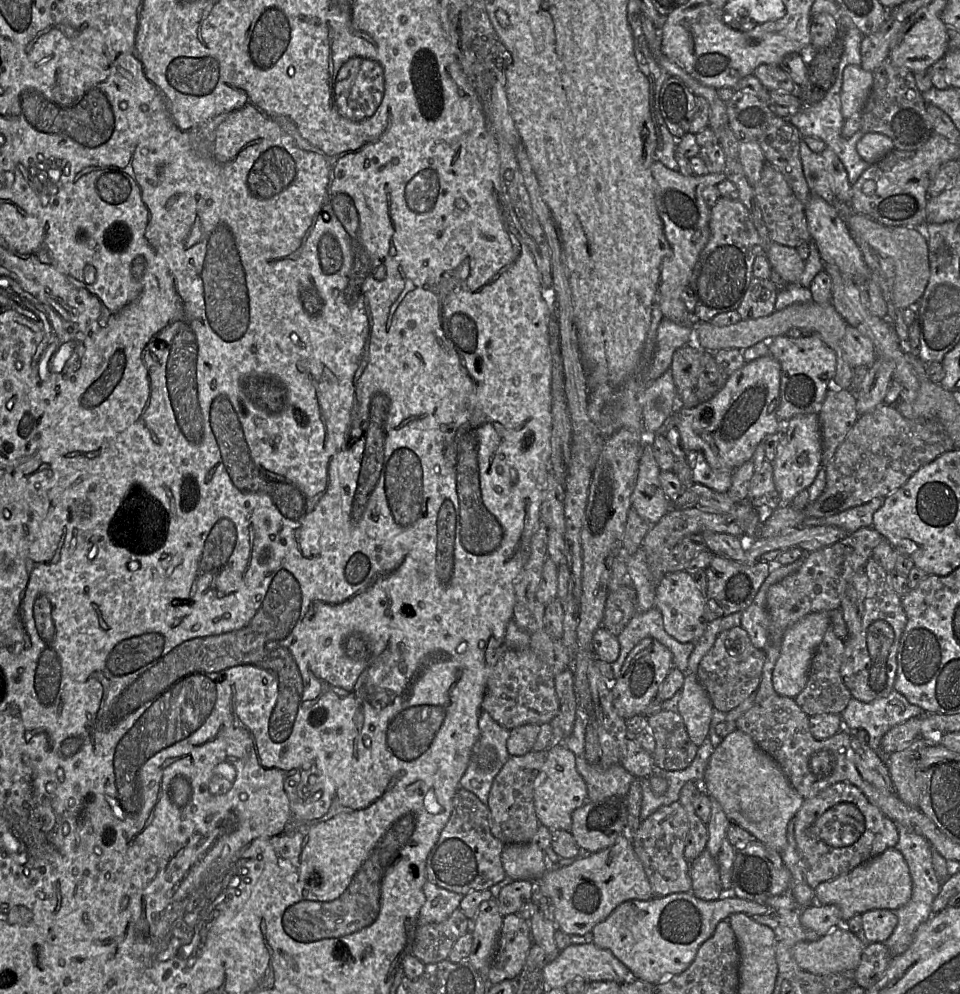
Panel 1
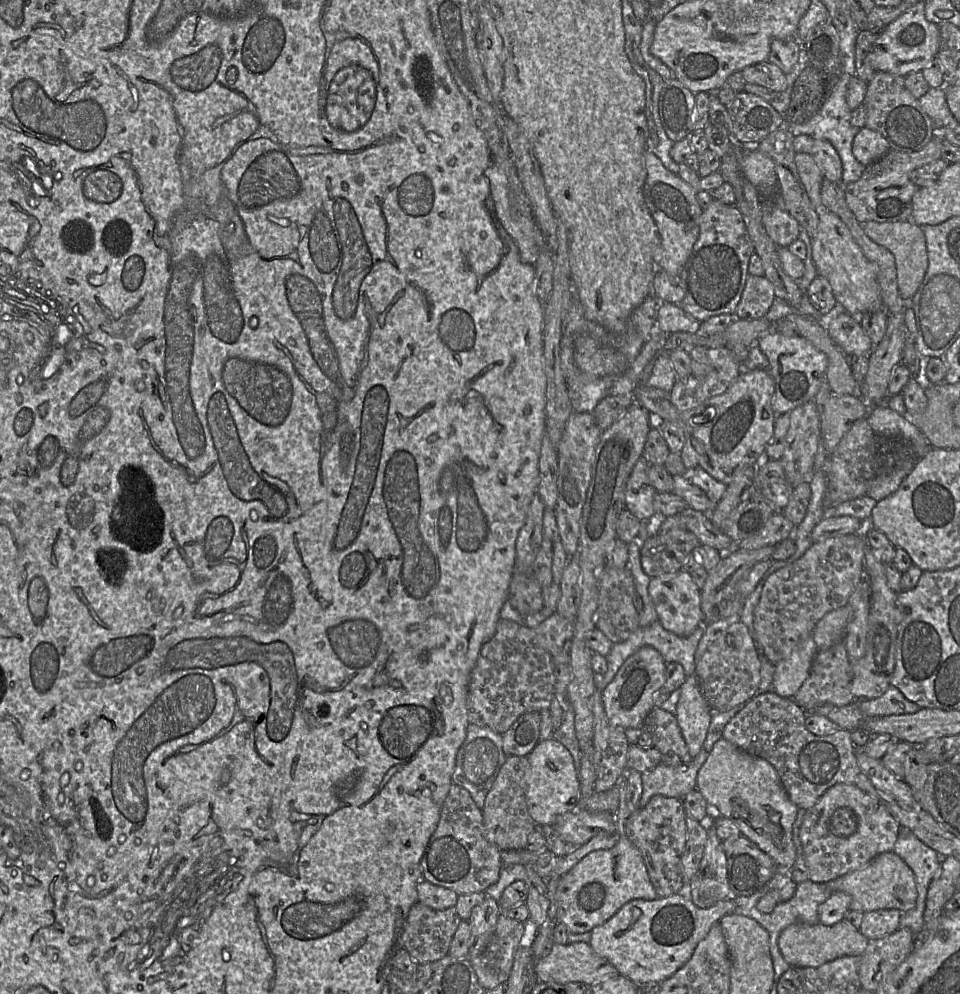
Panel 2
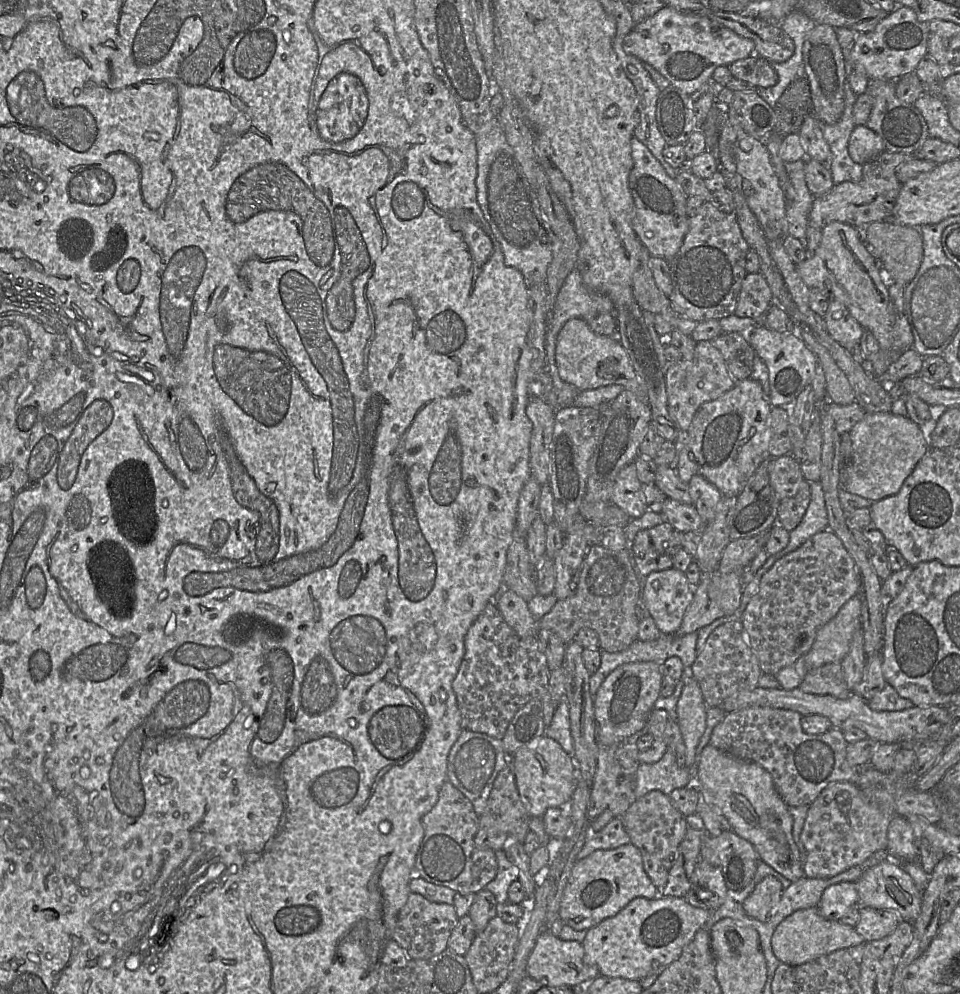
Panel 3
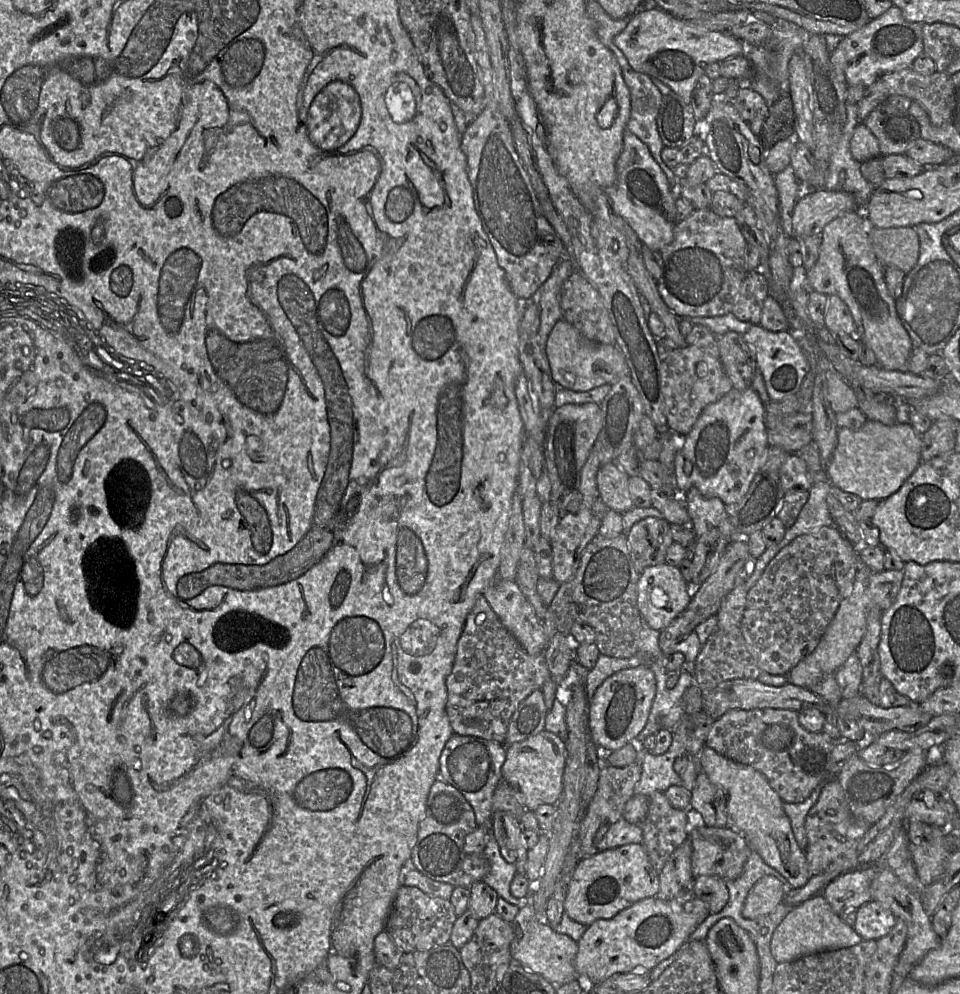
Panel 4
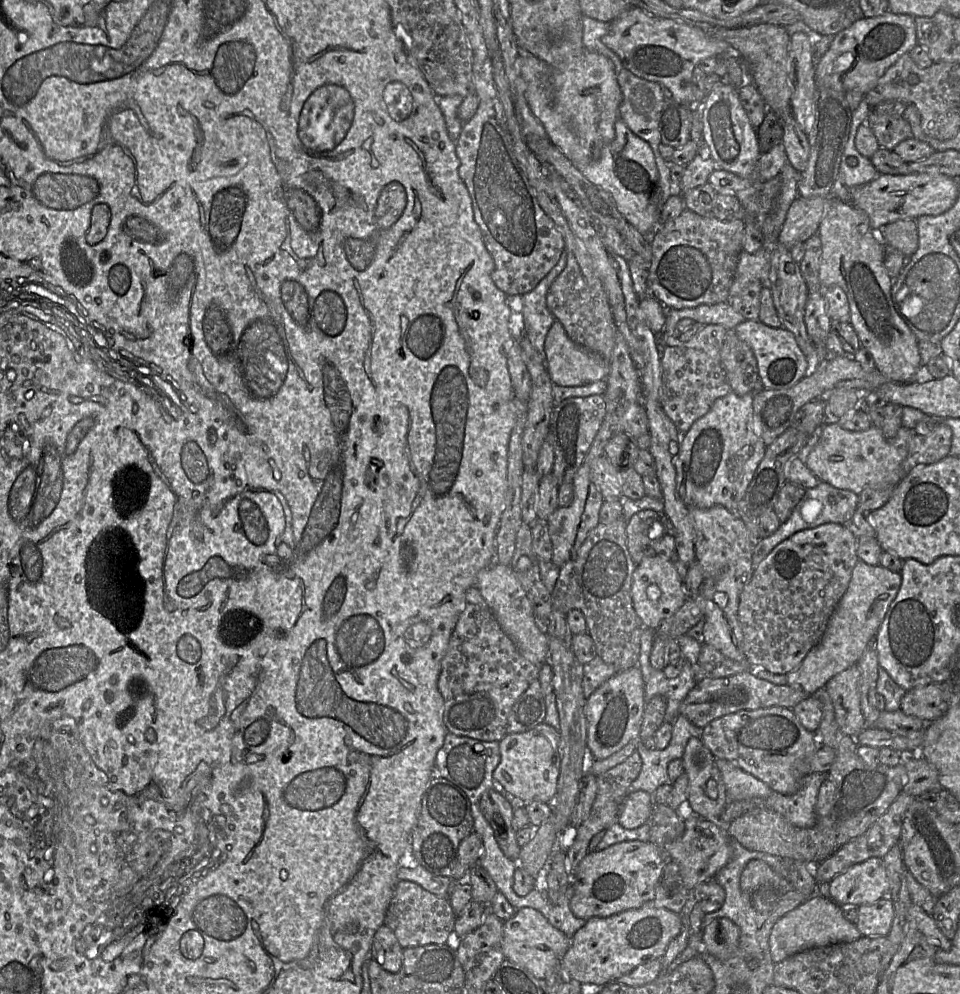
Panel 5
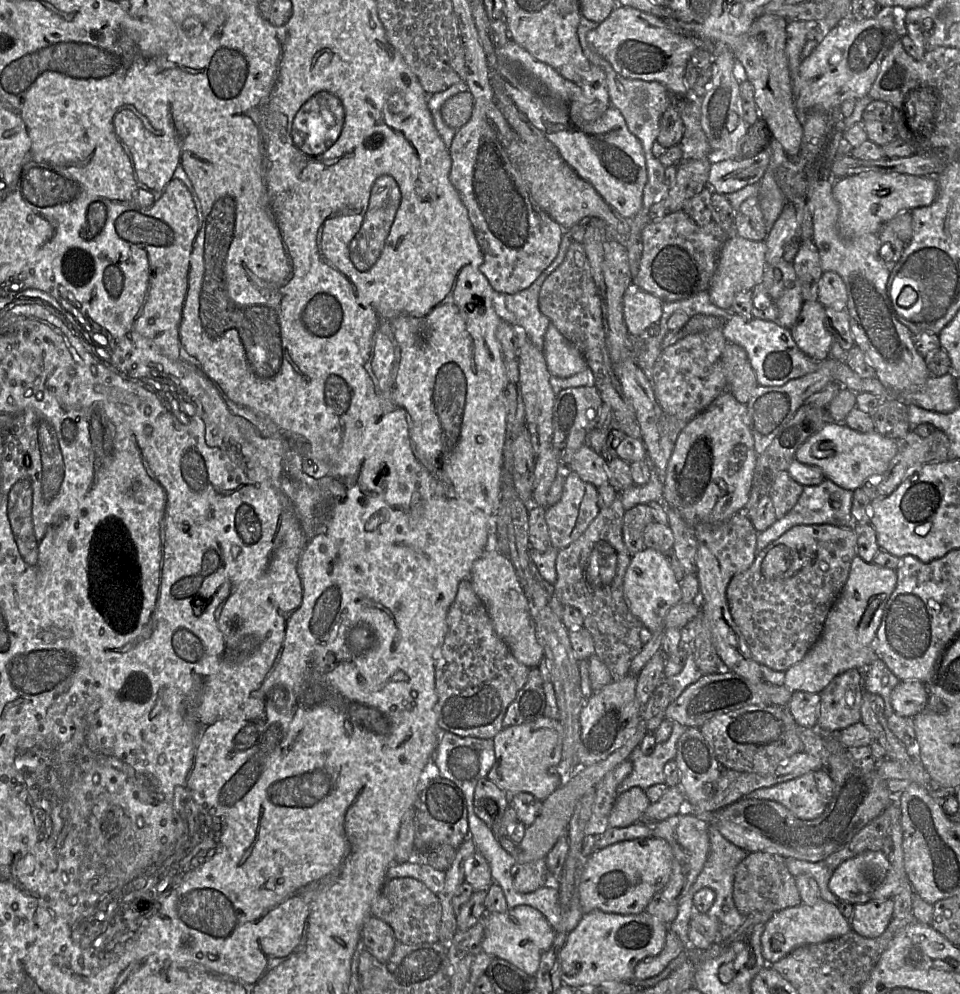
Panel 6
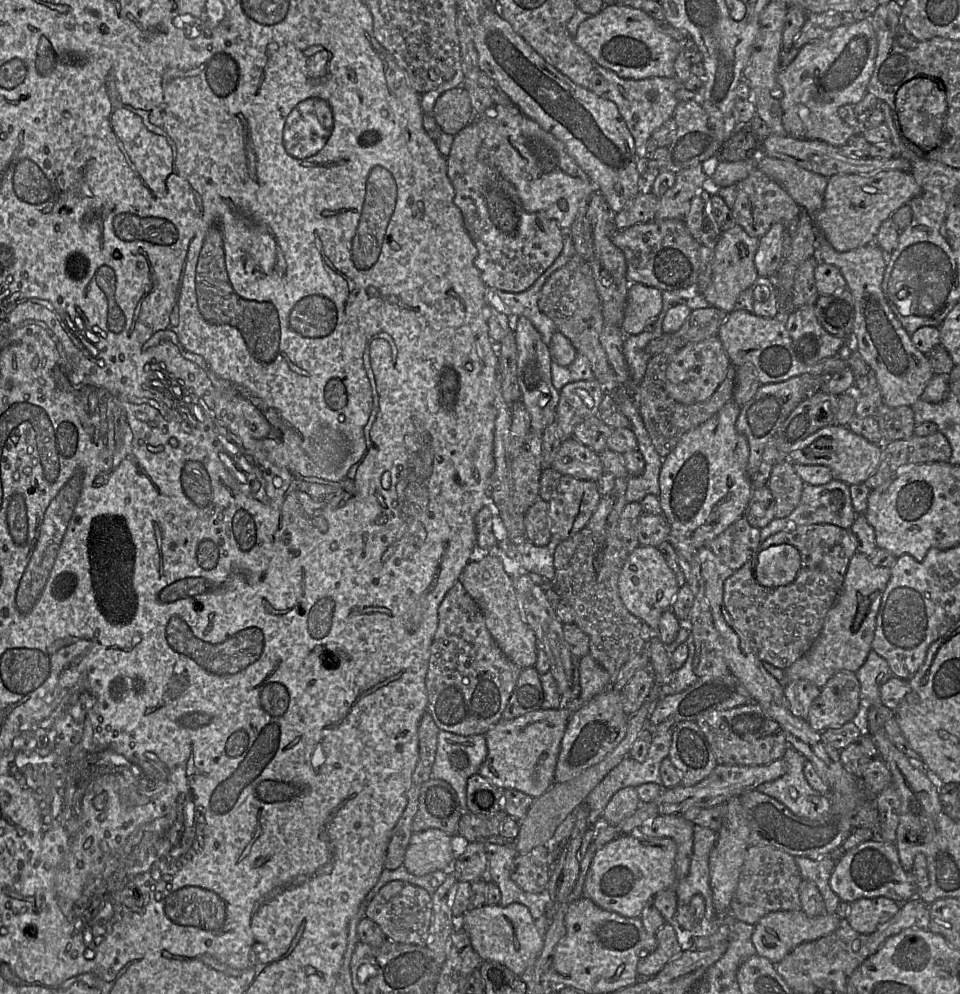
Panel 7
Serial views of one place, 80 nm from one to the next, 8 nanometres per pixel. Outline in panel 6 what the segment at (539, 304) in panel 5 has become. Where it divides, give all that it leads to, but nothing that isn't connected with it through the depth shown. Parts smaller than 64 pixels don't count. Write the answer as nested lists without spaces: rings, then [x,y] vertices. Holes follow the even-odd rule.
[[[564,233],[559,252],[549,267],[527,289],[514,294],[506,294],[505,296],[506,307],[516,316],[517,325],[524,327],[531,342],[541,350],[544,348],[545,334],[550,324],[550,319],[540,311],[540,290],[545,280],[564,261],[572,241],[574,241],[572,233]]]

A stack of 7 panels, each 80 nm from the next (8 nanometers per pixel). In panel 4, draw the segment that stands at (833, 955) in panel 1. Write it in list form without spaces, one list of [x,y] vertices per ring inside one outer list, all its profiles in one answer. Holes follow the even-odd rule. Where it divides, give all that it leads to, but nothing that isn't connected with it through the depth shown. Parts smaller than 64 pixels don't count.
[[[822,893],[796,905],[774,930],[770,948],[778,963],[790,962],[800,957],[826,950],[847,948],[862,941],[855,929],[843,922]]]

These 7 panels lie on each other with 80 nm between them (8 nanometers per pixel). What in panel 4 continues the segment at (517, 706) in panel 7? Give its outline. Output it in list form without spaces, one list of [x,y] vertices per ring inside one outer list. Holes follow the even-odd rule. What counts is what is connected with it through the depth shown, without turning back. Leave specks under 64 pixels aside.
[[[534,690],[512,714],[503,744],[509,746],[543,731],[547,712],[541,690]]]

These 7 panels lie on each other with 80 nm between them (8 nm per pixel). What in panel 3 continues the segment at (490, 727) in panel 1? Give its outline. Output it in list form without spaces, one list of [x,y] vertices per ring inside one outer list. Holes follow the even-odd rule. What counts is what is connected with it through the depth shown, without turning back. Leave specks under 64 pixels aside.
[[[463,729],[448,755],[447,780],[471,801],[476,814],[481,816],[486,808],[493,783],[507,764],[508,754],[504,751],[502,740]]]

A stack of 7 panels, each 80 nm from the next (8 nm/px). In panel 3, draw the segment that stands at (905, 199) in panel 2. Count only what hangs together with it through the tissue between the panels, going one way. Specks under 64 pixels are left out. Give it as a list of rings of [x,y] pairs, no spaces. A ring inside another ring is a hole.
[[[886,151],[863,164],[860,182],[843,182],[834,185],[826,194],[814,198],[808,225],[822,229],[832,221],[839,221],[859,229],[873,222],[892,221],[896,200],[902,185],[896,176],[896,168],[913,158],[916,158],[915,154]]]

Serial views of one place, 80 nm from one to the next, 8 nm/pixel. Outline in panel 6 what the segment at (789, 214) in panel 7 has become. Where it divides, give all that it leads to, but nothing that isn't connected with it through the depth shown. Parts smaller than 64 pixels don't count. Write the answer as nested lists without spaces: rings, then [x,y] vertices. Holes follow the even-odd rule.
[[[758,197],[746,199],[736,211],[735,233],[749,240],[765,241],[768,231]]]

